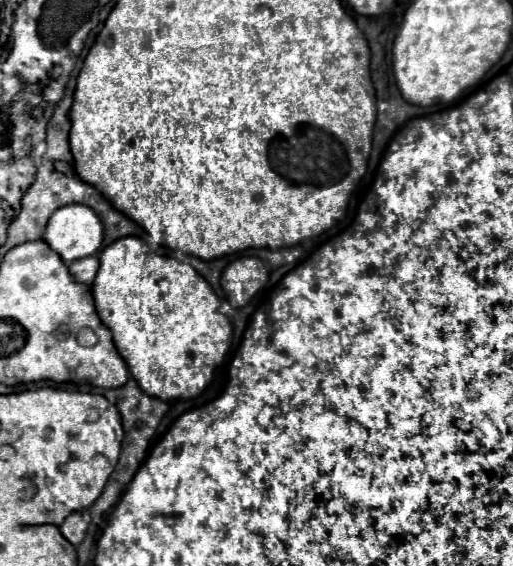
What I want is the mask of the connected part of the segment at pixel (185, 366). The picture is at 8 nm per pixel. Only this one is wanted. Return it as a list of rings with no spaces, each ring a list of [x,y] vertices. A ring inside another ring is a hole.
[[[121,237],[99,253],[99,271],[93,281],[93,299],[101,321],[111,329],[113,343],[137,385],[161,401],[193,399],[201,395],[221,367],[231,347],[231,321],[219,313],[219,297],[211,285],[187,263],[155,255],[137,237]]]

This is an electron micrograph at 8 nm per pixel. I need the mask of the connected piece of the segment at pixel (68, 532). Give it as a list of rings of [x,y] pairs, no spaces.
[[[85,509],[85,511],[75,511],[75,513],[71,513],[71,515],[63,521],[63,525],[61,525],[59,529],[61,529],[61,533],[65,535],[67,541],[71,541],[73,545],[79,545],[79,543],[83,541],[83,537],[85,537],[87,527],[89,527],[89,511]]]

